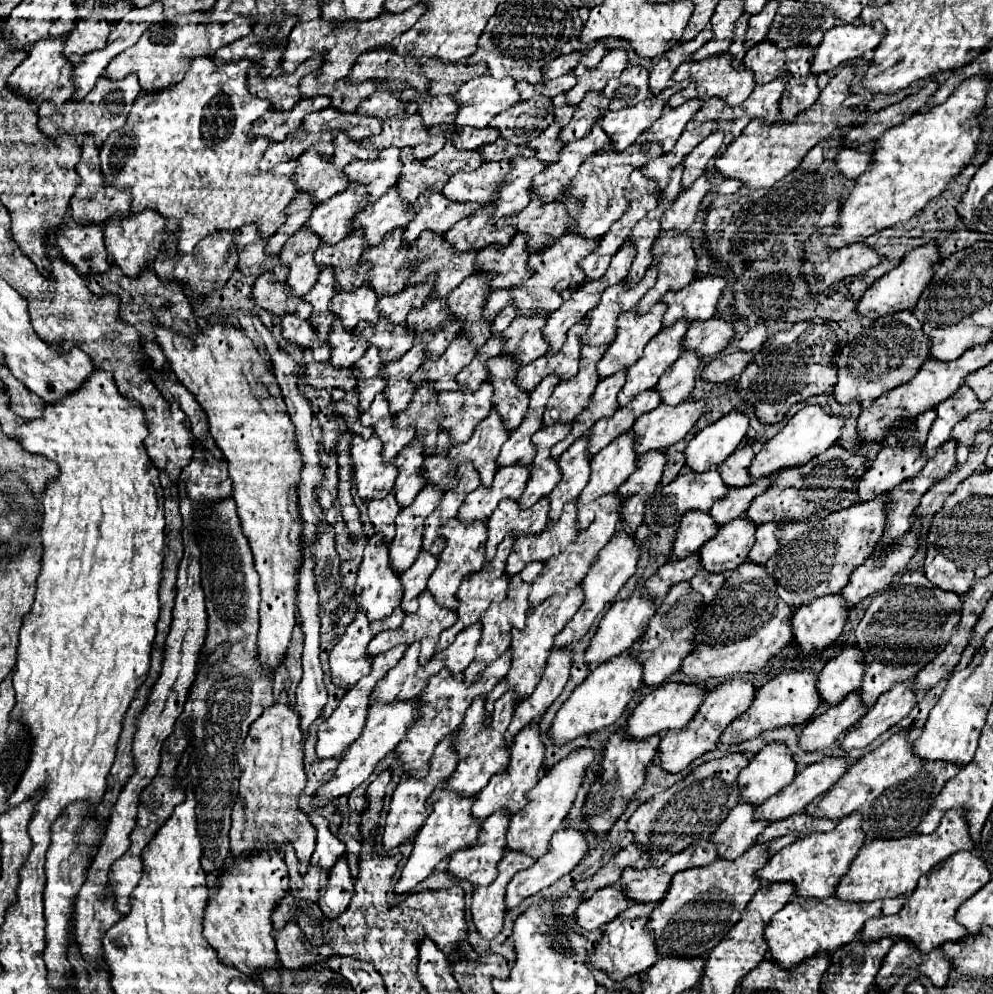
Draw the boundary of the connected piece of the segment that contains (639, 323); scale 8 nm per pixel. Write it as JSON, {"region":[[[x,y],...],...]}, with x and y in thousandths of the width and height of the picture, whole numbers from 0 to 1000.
{"region":[[[661,305],[651,317],[640,317],[632,313],[622,319],[620,341],[600,367],[604,381],[614,379],[622,373],[630,373],[647,359],[651,345],[667,331],[669,313],[671,307]]]}

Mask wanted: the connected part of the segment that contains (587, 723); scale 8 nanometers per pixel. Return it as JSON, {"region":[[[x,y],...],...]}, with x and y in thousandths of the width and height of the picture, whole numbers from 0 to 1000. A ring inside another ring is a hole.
{"region":[[[626,657],[626,661],[618,661],[618,665],[610,665],[610,669],[604,669],[600,675],[594,675],[588,687],[582,689],[578,697],[562,713],[552,733],[554,745],[558,749],[568,749],[578,745],[580,741],[600,737],[620,727],[645,689],[647,689],[647,673],[642,673],[642,669],[638,669],[638,665],[630,661],[630,657]]]}

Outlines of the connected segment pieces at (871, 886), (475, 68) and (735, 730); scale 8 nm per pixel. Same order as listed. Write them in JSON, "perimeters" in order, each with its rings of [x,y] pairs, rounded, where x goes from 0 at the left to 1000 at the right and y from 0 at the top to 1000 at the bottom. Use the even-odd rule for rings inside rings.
{"perimeters":[[[[961,814],[949,822],[947,832],[937,840],[916,840],[910,844],[870,848],[860,862],[852,882],[844,886],[842,902],[848,906],[882,906],[918,898],[928,880],[939,876],[957,860],[971,854],[979,856],[981,848],[977,846],[977,838],[973,836],[973,824],[969,814]]],[[[425,61],[423,73],[433,81],[431,96],[441,98],[441,96],[455,96],[457,90],[463,90],[465,84],[483,77],[489,73],[489,65],[467,65],[467,63],[457,63],[449,65],[447,61]]],[[[790,675],[783,681],[775,683],[771,689],[767,689],[761,695],[759,707],[755,709],[755,713],[751,717],[747,717],[745,721],[741,721],[727,737],[725,747],[729,752],[735,749],[743,749],[751,743],[759,743],[765,737],[773,735],[773,733],[781,733],[781,731],[790,731],[790,729],[810,729],[818,723],[820,715],[826,709],[826,701],[822,695],[822,677],[820,675]]]]}

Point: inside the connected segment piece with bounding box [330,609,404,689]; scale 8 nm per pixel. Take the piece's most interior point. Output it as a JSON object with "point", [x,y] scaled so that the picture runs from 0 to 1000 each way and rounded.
{"point":[351,667]}

